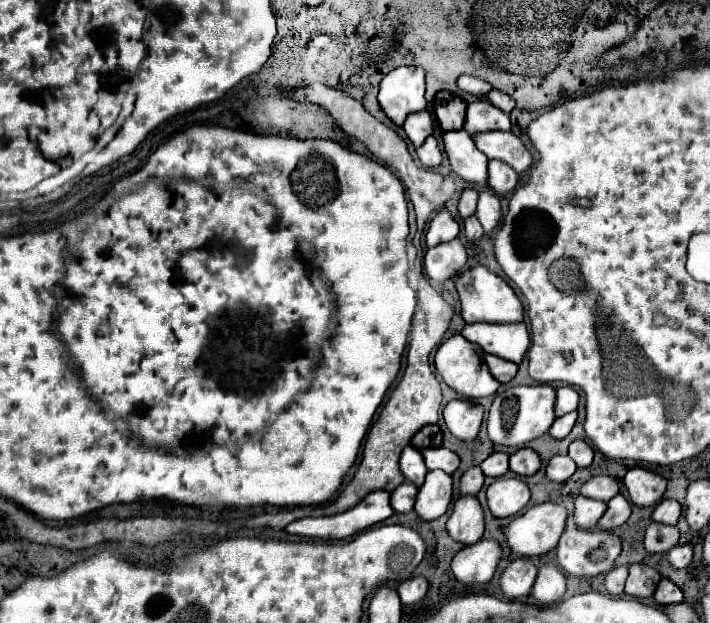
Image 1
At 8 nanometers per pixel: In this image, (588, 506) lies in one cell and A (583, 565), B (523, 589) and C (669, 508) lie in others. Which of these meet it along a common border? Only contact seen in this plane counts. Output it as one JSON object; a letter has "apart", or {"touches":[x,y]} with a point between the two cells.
{"A":{"touches":[586,529]},"B":"apart","C":"apart"}

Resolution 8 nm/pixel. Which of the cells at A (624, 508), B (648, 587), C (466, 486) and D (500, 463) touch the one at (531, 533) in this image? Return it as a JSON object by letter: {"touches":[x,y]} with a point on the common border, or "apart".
{"A":"apart","B":"apart","C":"apart","D":"apart"}

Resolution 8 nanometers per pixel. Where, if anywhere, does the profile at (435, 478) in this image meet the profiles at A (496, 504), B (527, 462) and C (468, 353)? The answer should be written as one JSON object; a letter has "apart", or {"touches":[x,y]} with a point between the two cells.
{"A":"apart","B":"apart","C":"apart"}

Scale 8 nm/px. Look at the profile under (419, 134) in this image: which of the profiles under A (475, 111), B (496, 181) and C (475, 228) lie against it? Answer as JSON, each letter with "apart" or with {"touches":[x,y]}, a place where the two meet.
{"A":"apart","B":"apart","C":"apart"}

